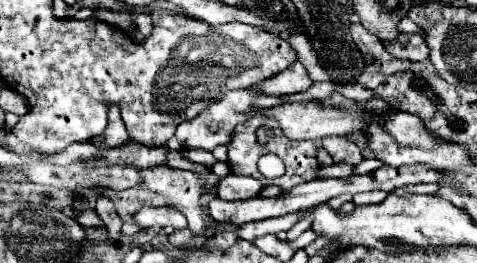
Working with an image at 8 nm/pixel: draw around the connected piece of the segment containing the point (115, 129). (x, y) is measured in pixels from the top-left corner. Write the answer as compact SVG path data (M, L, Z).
M111 105L108 110L108 125L104 135L98 135L98 141L104 141L110 146L110 149L114 149L114 147L124 147L128 143L128 139L130 137L126 133L119 107Z

